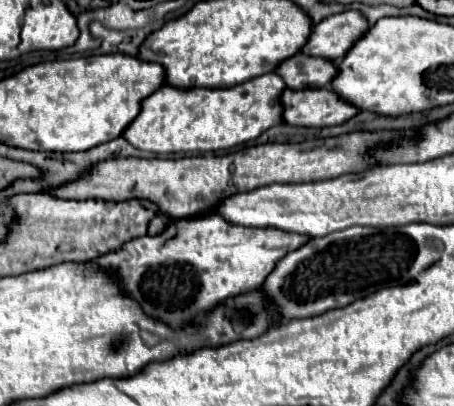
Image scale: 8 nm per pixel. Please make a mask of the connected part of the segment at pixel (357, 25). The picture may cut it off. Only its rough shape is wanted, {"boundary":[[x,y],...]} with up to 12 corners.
{"boundary":[[359,10],[313,26],[301,52],[339,60],[371,28]]}

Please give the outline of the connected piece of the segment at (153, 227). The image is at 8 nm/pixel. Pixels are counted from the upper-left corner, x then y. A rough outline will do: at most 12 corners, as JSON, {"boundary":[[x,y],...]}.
{"boundary":[[162,213],[149,222],[147,234],[160,234],[170,218]]}

